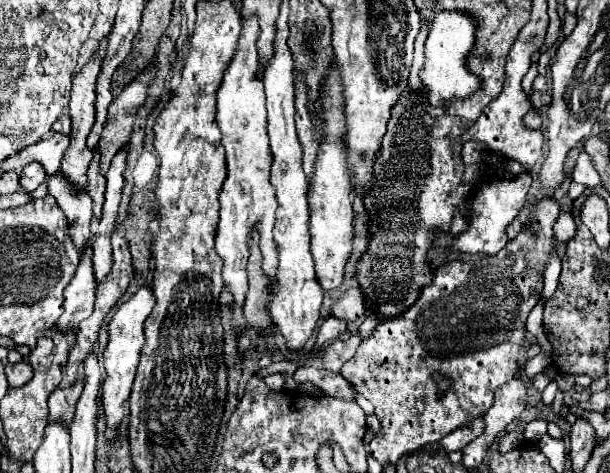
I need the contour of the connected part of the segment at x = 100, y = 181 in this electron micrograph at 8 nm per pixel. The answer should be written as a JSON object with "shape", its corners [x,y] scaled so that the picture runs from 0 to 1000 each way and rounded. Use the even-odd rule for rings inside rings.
{"shape":[[[154,313],[154,334],[144,355],[144,410],[154,423],[154,457],[164,461],[167,431],[170,431],[170,402],[174,402],[174,376],[164,368],[164,317]]]}

